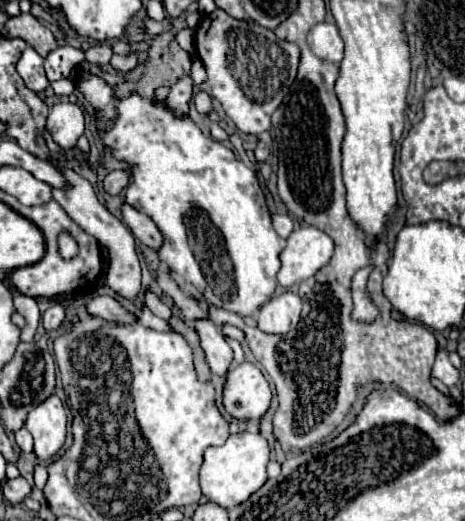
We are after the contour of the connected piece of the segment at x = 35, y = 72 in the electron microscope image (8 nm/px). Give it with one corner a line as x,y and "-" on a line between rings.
27,46
25,52
21,54
21,58
17,62
17,72
25,80
27,88
31,88
35,92
41,92
49,86
49,82
45,78
45,70
43,70
43,58
31,46

